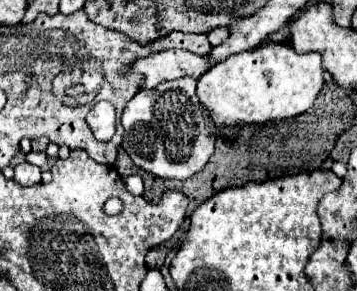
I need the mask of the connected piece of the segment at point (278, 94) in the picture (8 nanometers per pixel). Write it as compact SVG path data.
M267 44L253 52L239 52L215 64L197 82L197 96L207 110L207 130L213 128L229 146L245 126L287 120L307 112L323 86L321 54L297 54L289 44Z

